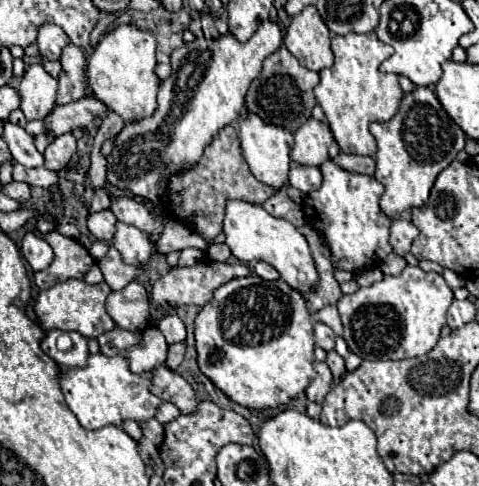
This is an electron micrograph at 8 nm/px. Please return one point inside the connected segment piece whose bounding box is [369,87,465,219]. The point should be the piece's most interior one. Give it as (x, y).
(420, 141)

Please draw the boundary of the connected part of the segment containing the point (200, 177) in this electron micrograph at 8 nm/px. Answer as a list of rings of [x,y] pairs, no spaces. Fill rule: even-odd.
[[[233,125],[223,127],[213,141],[205,147],[205,153],[201,161],[191,167],[189,171],[183,173],[173,173],[167,185],[167,193],[161,201],[163,213],[169,215],[171,219],[175,217],[177,221],[185,225],[193,225],[195,231],[207,241],[213,243],[213,239],[223,231],[223,219],[225,219],[225,203],[227,199],[241,199],[253,205],[263,205],[271,195],[277,193],[277,189],[257,181],[251,171],[245,165],[245,159],[241,157],[239,141],[233,139],[237,137],[237,129]]]

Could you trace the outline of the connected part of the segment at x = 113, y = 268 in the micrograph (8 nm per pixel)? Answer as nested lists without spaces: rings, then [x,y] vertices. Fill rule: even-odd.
[[[109,249],[109,253],[101,259],[101,261],[97,261],[99,263],[99,267],[101,267],[101,271],[103,271],[103,277],[105,277],[105,281],[109,283],[109,287],[113,289],[113,291],[119,291],[119,289],[123,289],[127,283],[131,283],[133,279],[137,279],[141,273],[143,273],[143,265],[127,265],[123,259],[121,259],[121,255],[117,253],[117,249]]]

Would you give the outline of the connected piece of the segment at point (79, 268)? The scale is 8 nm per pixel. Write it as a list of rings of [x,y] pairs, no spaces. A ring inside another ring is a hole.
[[[35,229],[37,235],[41,235],[53,249],[55,259],[53,263],[35,273],[35,285],[39,289],[51,287],[53,281],[67,281],[67,279],[83,279],[85,273],[89,273],[89,269],[95,265],[95,259],[89,255],[89,251],[75,239],[71,237],[63,237],[61,233],[53,231],[49,235],[43,235]]]

